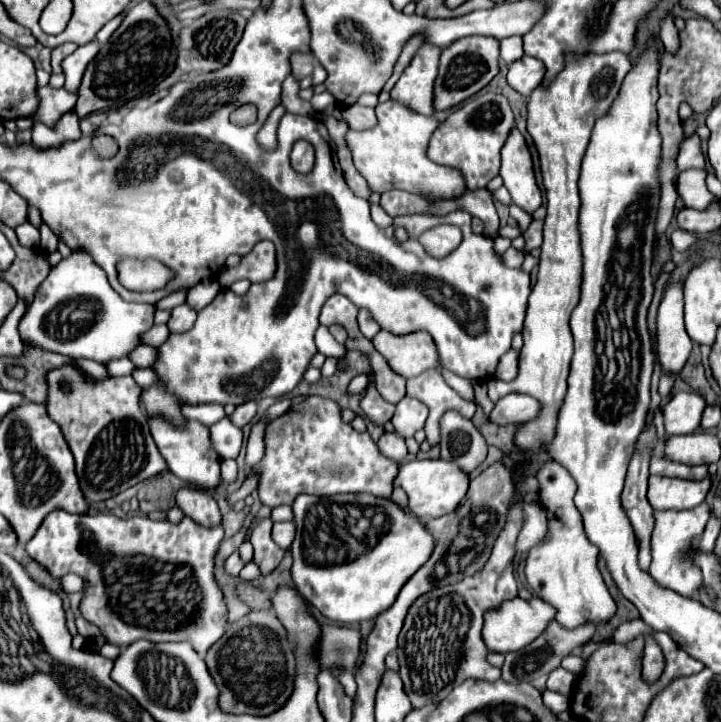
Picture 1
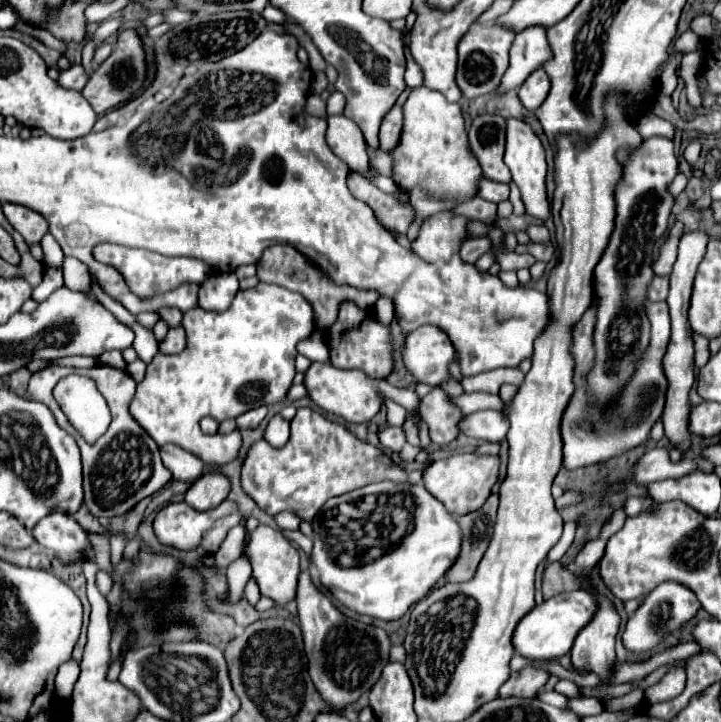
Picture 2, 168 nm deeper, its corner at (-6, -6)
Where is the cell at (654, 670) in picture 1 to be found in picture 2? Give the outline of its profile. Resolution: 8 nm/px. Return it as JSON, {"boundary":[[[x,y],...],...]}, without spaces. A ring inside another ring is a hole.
{"boundary":[[[671,669],[663,679],[661,683],[649,687],[645,691],[647,695],[647,701],[649,703],[661,703],[661,701],[669,701],[669,699],[675,699],[677,695],[681,695],[681,691],[685,689],[685,683],[687,683],[687,673],[685,669]]]}

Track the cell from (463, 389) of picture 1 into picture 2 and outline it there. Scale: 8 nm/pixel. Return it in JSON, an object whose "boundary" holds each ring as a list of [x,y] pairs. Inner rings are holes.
{"boundary":[[[423,325],[409,333],[403,359],[419,383],[441,385],[449,379],[449,363],[455,359],[455,349],[443,329]]]}

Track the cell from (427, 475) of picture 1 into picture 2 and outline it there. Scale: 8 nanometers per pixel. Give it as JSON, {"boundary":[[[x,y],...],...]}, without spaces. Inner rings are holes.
{"boundary":[[[463,453],[463,455],[453,455],[449,459],[441,459],[441,461],[431,463],[425,469],[423,485],[427,491],[433,493],[433,497],[441,499],[441,503],[451,513],[467,515],[471,511],[477,511],[487,501],[497,479],[499,479],[499,455]]]}

